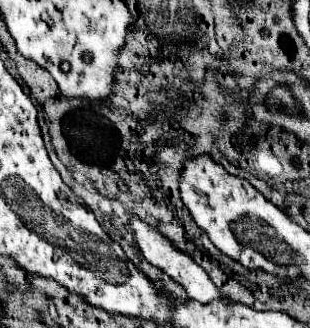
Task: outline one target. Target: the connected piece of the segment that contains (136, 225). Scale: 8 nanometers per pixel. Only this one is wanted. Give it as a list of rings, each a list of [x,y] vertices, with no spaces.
[[[131,214],[129,216],[129,222],[131,222],[131,232],[133,232],[133,236],[135,236],[135,242],[137,242],[137,246],[141,248],[141,252],[143,252],[143,256],[153,264],[153,266],[157,266],[157,268],[161,268],[163,272],[167,272],[173,280],[177,280],[183,288],[185,288],[185,292],[187,292],[187,296],[191,298],[191,300],[197,300],[197,302],[211,302],[213,298],[219,298],[219,290],[215,288],[215,284],[209,280],[209,276],[207,276],[207,272],[191,258],[191,256],[187,256],[185,252],[181,252],[165,234],[161,234],[157,228],[153,228],[151,224],[145,224],[137,214]]]

